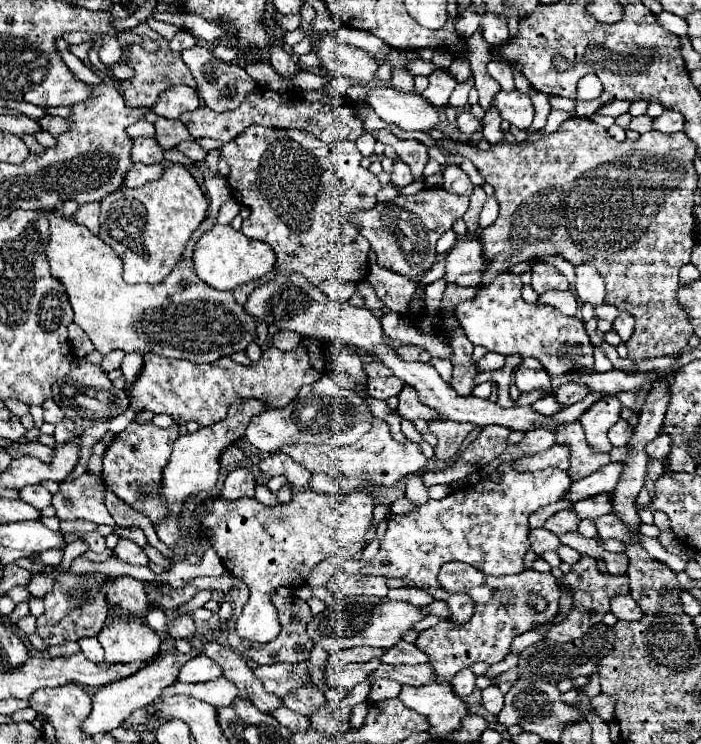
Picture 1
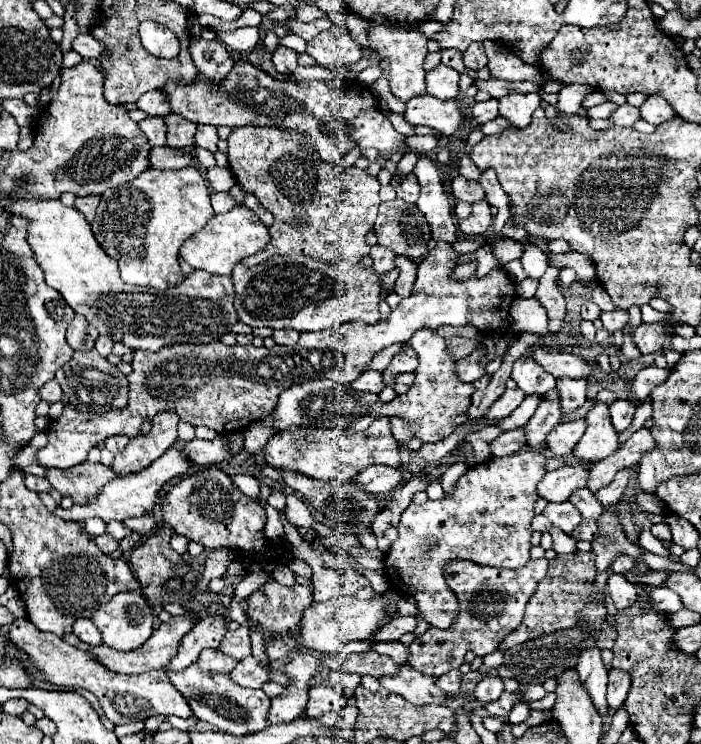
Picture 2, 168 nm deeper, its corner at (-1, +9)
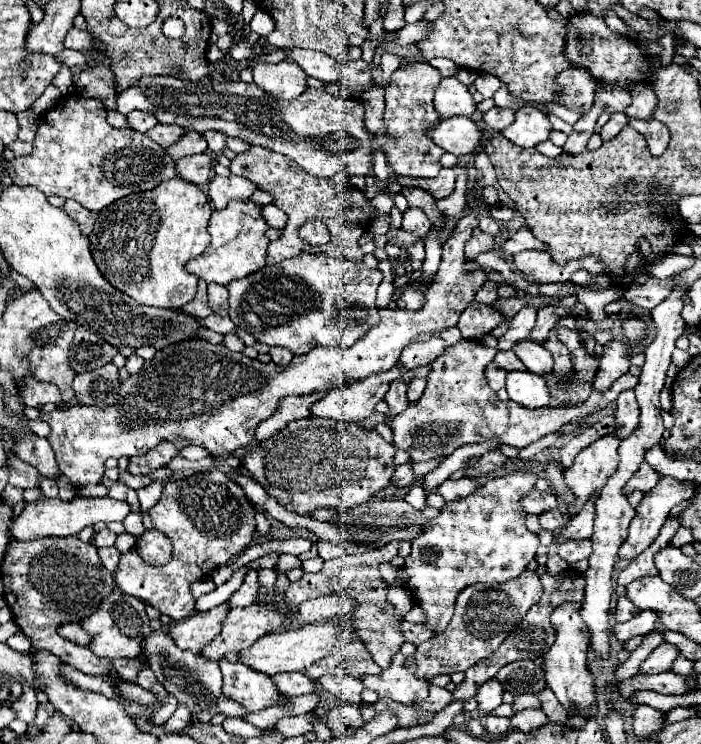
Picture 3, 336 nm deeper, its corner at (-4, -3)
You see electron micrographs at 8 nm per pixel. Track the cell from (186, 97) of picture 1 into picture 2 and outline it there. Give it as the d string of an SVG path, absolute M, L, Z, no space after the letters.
M150 90L146 92L138 102L136 106L146 112L148 116L166 116L170 114L170 104L166 104L166 96L162 96L160 90Z

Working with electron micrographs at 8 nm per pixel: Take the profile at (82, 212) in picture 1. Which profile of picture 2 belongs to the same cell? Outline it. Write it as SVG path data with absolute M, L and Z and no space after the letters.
M84 196L84 198L76 198L74 208L78 208L86 216L88 222L92 222L96 208L98 208L98 202L100 202L100 196Z

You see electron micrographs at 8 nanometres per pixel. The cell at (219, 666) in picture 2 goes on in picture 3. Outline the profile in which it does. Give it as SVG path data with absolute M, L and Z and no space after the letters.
M219 662L221 674L223 674L223 692L231 698L239 700L249 712L259 712L267 706L277 704L283 696L277 692L277 688L271 684L269 676L237 662Z

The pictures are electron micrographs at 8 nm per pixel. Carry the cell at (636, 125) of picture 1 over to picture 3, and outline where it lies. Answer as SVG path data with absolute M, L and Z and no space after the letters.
M617 112L617 114L613 114L611 116L611 120L601 128L601 138L603 140L613 140L625 126L629 124L629 118L625 116L625 114L621 114L621 112Z

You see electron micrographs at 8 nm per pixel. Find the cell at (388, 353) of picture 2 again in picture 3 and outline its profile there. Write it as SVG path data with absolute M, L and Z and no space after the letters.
M433 336L433 338L427 340L427 342L413 342L411 348L407 348L407 350L401 354L401 358L399 358L397 364L399 364L401 368L405 368L405 370L413 370L413 368L417 368L417 366L429 364L431 358L435 360L437 354L439 354L439 356L443 354L443 350L445 350L445 342L443 342L443 338L439 338L439 336Z

